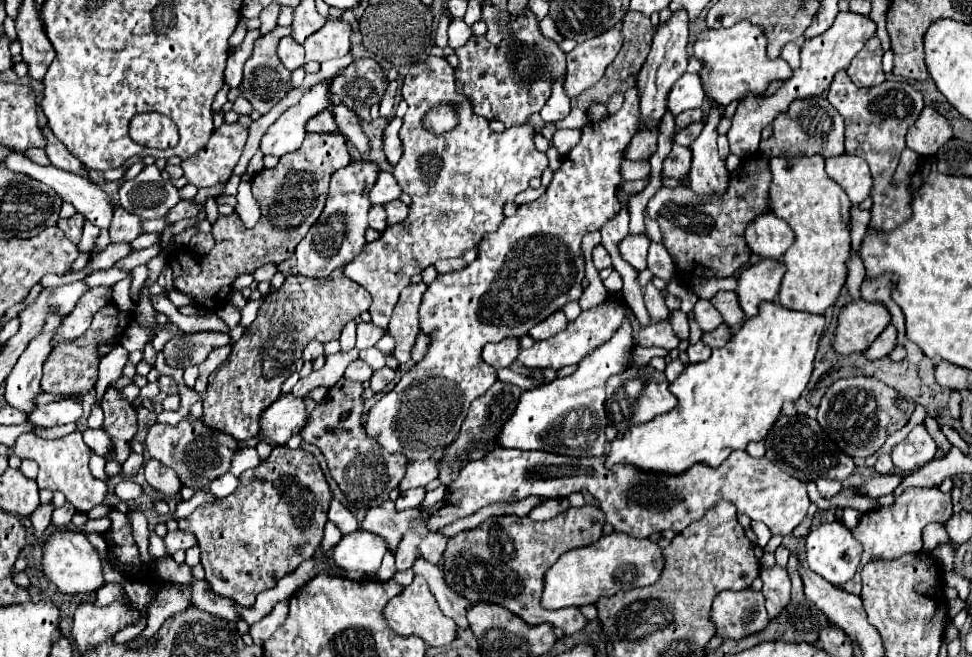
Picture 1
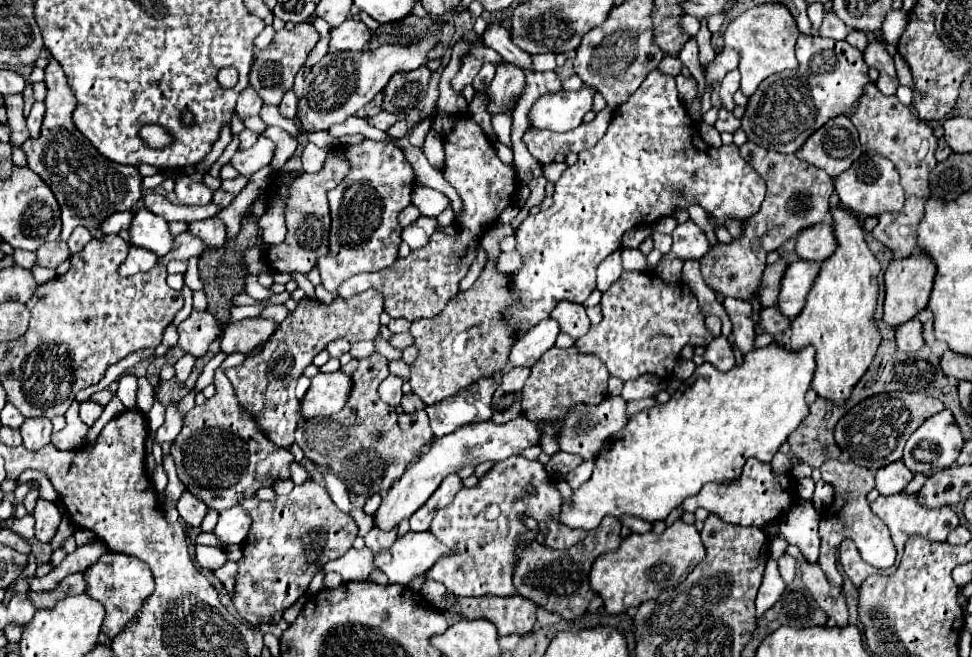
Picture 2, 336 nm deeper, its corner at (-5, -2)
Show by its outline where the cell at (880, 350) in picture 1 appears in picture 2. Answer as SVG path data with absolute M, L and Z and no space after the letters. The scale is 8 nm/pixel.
M910 319L906 325L900 325L896 329L896 347L900 351L918 351L924 345L922 339L922 323L918 319Z

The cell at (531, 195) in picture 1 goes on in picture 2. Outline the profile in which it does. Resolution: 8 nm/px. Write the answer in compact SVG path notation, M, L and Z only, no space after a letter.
M558 161L542 165L542 173L544 173L544 177L546 177L548 183L556 183L560 179L560 175L562 175L564 169L566 169L566 163L558 163Z

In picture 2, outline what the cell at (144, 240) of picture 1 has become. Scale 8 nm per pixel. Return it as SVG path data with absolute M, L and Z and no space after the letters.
M204 219L196 223L188 223L188 233L198 235L198 239L206 241L208 249L222 249L226 243L224 225L218 219Z

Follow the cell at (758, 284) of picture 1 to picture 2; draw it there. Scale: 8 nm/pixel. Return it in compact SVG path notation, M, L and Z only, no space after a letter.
M794 261L786 267L782 277L782 287L778 293L776 307L784 317L794 317L802 309L802 303L806 299L806 291L810 289L810 283L814 283L818 275L820 263L814 261Z

